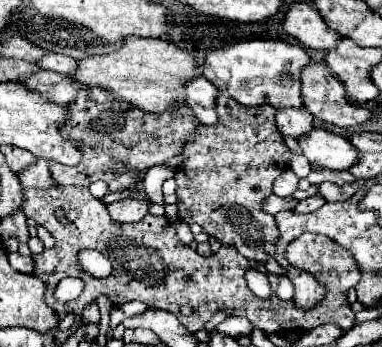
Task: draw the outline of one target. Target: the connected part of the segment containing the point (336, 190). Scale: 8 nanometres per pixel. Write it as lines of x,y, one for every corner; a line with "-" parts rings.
357,180
357,186
343,186
343,188
325,182
325,184
319,186
319,194
321,194
327,202
341,202
341,200
347,200
351,194
355,194
359,188
363,188
363,182
365,182
365,180

